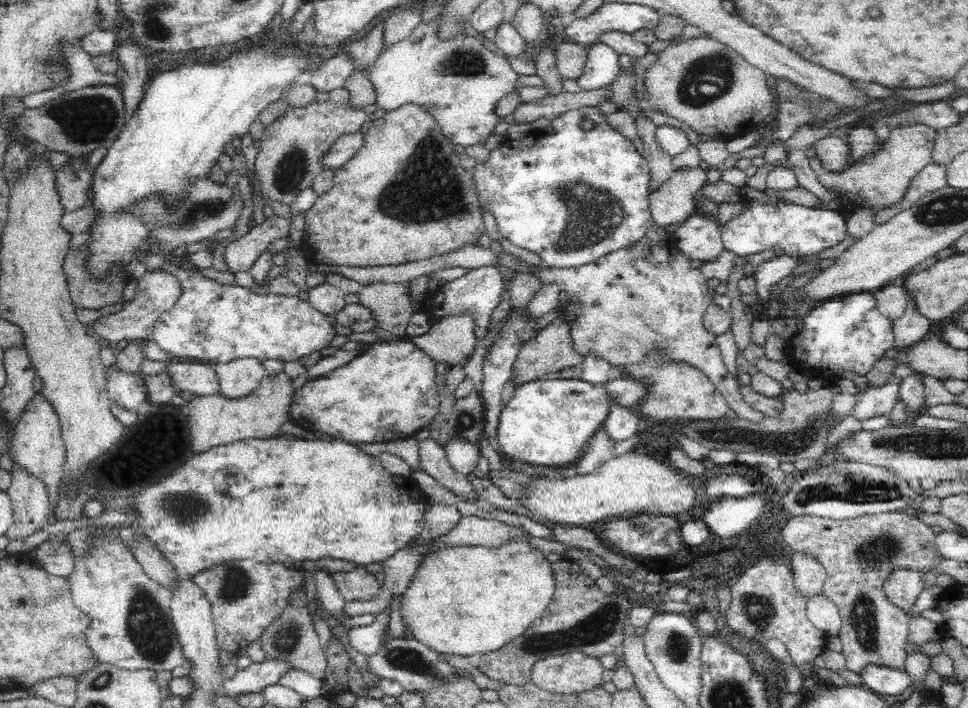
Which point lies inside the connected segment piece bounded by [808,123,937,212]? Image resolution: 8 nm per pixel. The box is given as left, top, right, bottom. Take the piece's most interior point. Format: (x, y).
(880, 180)

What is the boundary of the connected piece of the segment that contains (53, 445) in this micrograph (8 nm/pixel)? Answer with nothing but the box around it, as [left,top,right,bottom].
[9,392,65,496]

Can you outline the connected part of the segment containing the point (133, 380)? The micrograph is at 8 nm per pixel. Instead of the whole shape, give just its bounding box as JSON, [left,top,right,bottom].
[106,364,148,412]

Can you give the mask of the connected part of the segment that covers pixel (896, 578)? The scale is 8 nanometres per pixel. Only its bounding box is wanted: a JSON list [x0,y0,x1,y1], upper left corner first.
[884,566,925,614]

